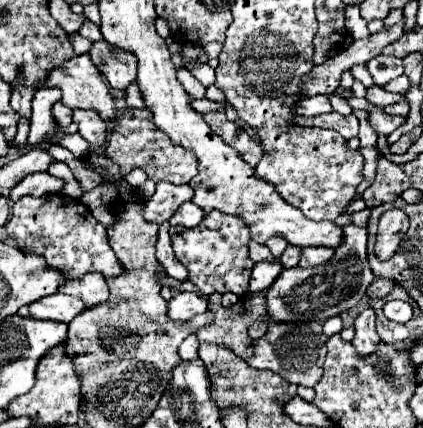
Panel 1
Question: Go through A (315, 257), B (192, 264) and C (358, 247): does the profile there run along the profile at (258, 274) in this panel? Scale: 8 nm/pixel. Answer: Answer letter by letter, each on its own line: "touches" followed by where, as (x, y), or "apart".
A: apart
B: touches (250, 278)
C: touches (275, 279)

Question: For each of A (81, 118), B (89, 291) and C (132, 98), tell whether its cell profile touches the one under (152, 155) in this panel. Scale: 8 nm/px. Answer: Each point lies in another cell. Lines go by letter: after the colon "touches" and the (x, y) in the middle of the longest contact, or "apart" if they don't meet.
A: touches (106, 141)
B: apart
C: touches (136, 108)

